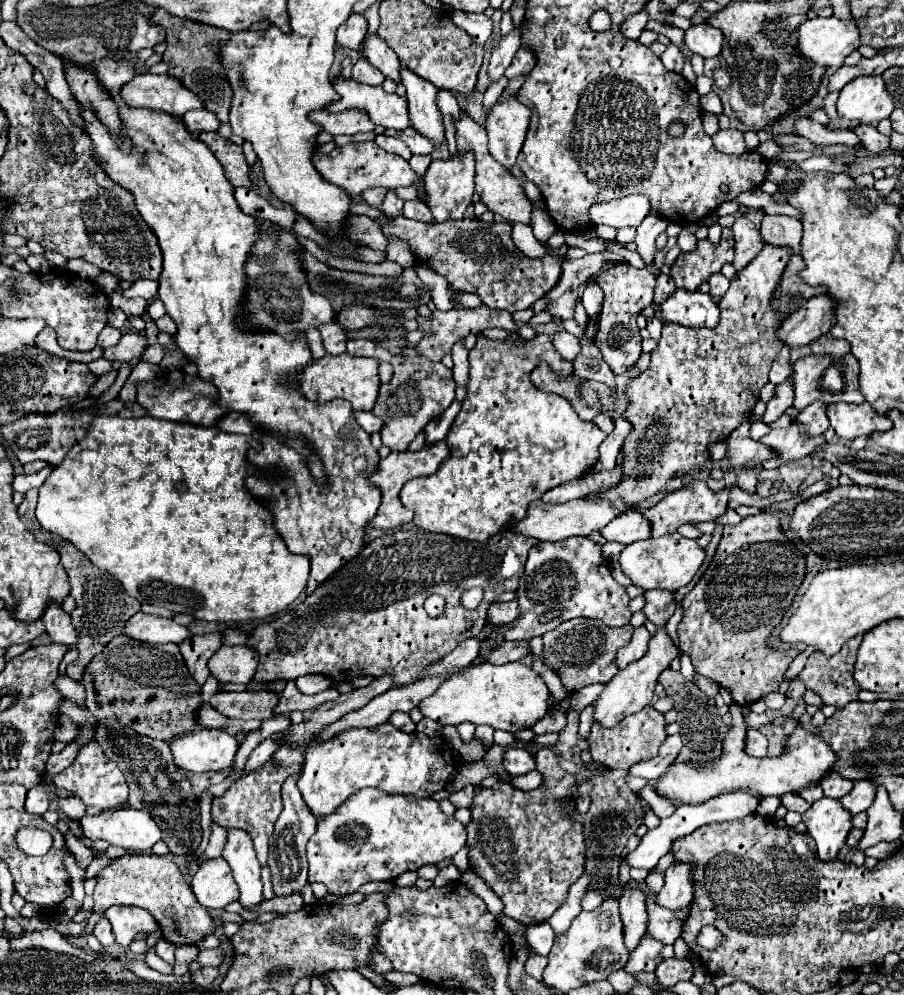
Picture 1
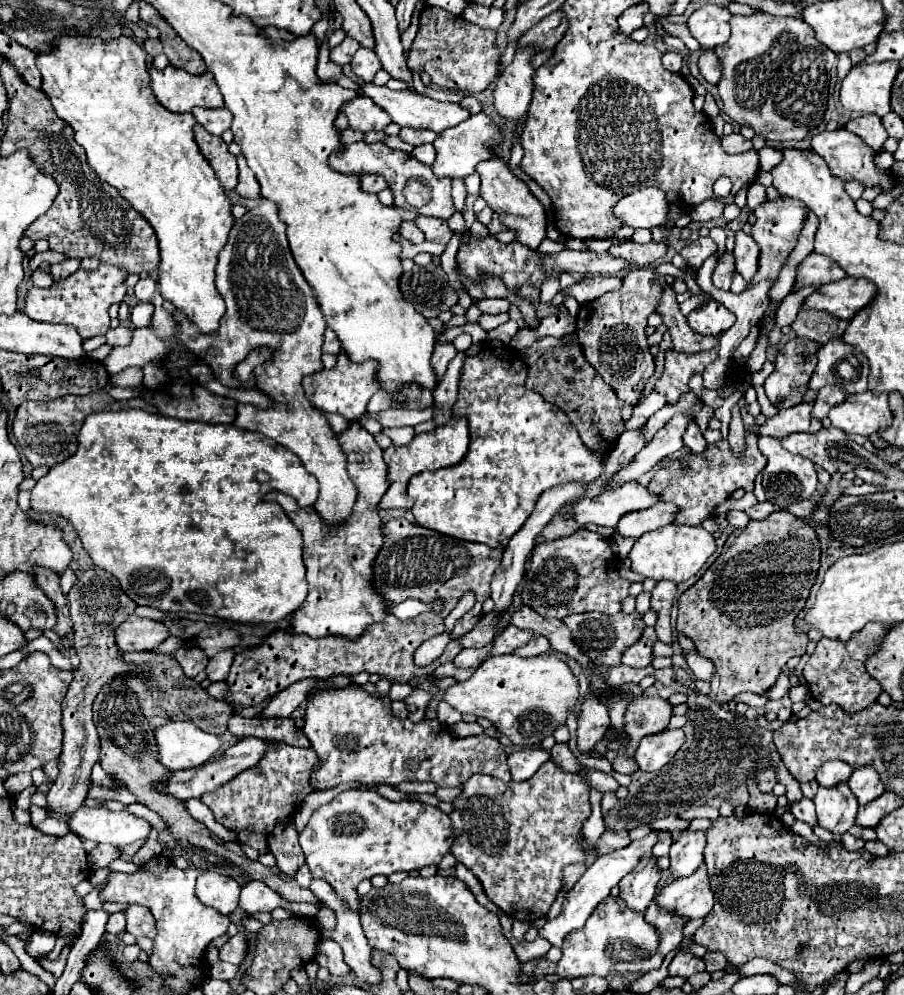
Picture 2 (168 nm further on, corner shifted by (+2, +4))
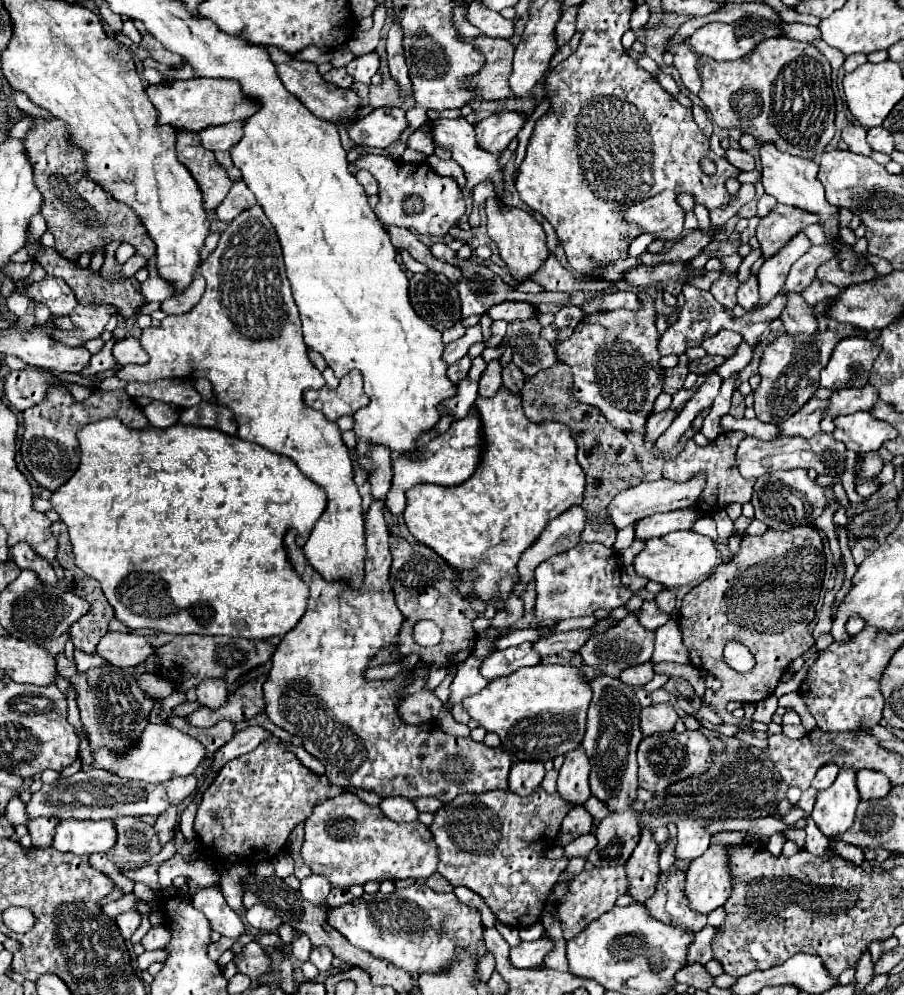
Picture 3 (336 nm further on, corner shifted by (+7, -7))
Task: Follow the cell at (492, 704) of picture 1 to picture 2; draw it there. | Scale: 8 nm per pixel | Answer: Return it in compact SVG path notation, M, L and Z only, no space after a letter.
M509 654L493 656L479 666L471 678L449 686L443 700L461 714L475 714L477 718L491 720L513 744L533 746L545 736L551 736L557 726L565 724L565 716L573 710L577 694L577 678L563 660L551 656L521 658Z

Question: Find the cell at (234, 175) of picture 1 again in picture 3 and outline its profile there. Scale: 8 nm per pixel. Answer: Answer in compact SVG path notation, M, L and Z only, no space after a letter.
M178 131L176 155L178 155L178 161L196 179L202 191L204 209L214 211L224 201L224 197L232 187L232 181L228 179L226 169L222 169L216 163L214 153L206 151L200 143L198 133L192 133L192 131Z

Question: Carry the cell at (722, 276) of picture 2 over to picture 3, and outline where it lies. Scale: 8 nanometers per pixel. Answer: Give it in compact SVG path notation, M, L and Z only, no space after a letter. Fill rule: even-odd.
M734 253L730 257L722 257L722 263L728 269L728 273L726 275L720 275L720 279L712 285L710 293L726 309L734 309L736 307L736 289L740 285L738 279L736 279L736 271L738 271L738 265L742 263L742 257L738 253ZM726 259L736 259L736 261L726 261Z

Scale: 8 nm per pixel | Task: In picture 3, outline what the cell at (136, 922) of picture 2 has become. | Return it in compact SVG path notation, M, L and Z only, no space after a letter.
M158 927L158 929L150 929L148 935L142 939L144 949L152 951L152 949L164 949L170 943L170 931L168 927Z

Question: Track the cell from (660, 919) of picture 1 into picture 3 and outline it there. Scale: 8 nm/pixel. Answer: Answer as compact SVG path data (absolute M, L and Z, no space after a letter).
M712 843L700 859L688 865L686 897L690 907L708 915L712 909L726 903L732 891L732 875L728 869L728 849L732 845Z

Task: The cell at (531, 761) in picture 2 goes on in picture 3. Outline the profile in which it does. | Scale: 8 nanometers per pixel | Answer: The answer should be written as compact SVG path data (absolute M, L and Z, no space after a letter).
M518 761L510 771L510 791L516 795L530 795L544 779L544 765L538 761Z

